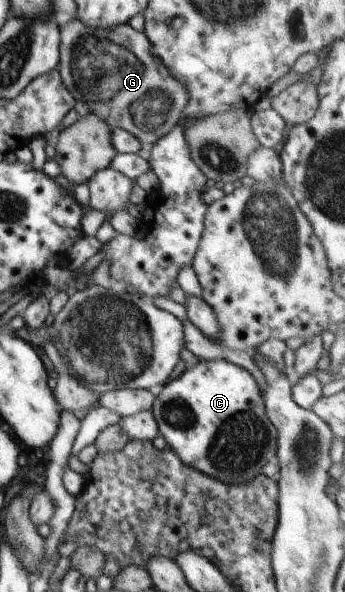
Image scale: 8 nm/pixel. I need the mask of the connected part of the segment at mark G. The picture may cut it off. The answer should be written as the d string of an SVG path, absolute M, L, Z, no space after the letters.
M68 22L62 26L60 36L60 72L62 83L72 99L88 105L99 120L105 121L110 129L122 128L132 134L138 143L142 142L147 148L166 137L183 118L190 94L184 84L181 84L170 73L170 70L153 54L153 47L142 32L137 32L129 24L119 25L116 29L90 29L82 22Z

